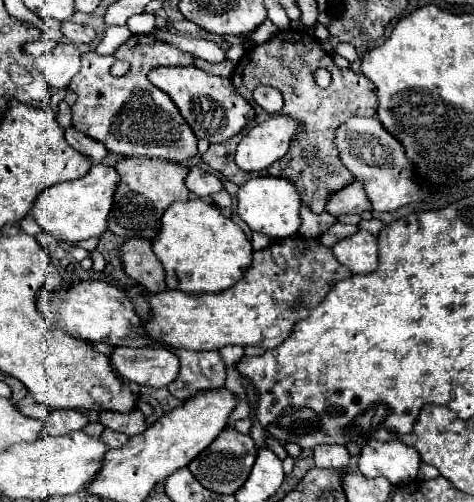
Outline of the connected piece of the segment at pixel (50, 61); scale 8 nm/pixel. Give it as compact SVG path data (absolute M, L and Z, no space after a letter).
M59 43L53 51L43 53L41 57L37 57L35 65L47 77L51 87L67 89L71 79L81 69L79 55L81 55L81 51L75 45Z

